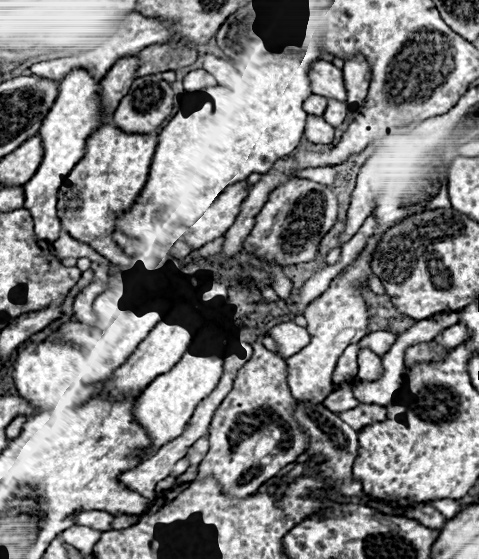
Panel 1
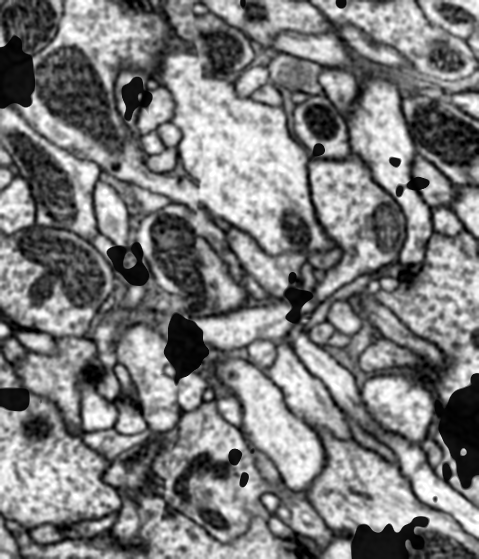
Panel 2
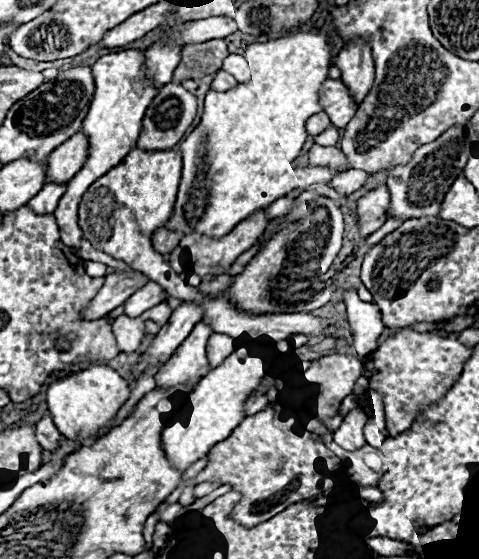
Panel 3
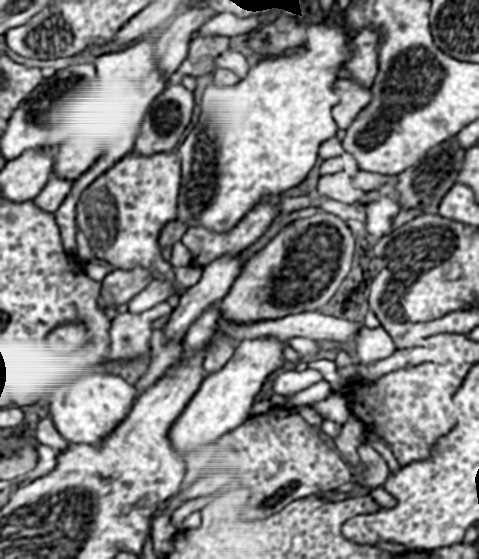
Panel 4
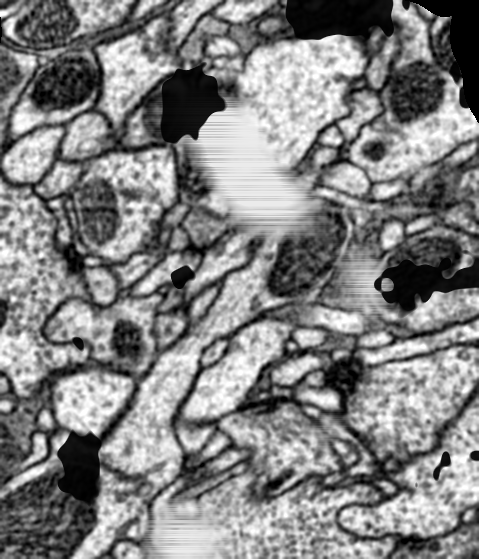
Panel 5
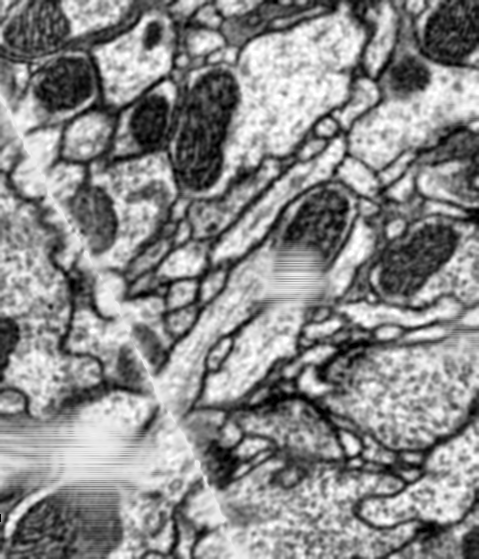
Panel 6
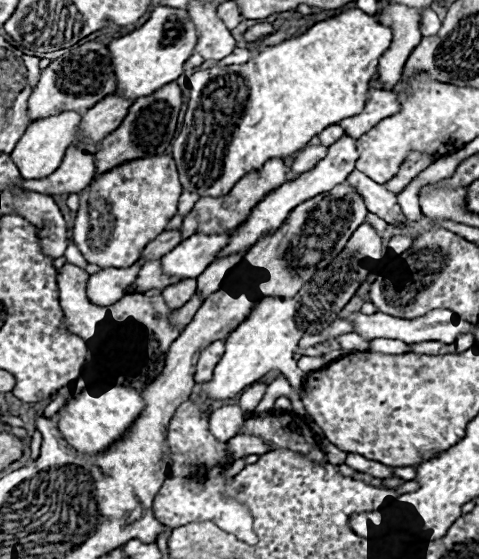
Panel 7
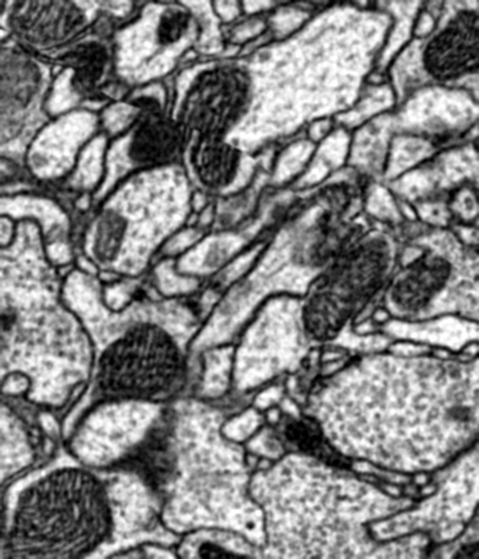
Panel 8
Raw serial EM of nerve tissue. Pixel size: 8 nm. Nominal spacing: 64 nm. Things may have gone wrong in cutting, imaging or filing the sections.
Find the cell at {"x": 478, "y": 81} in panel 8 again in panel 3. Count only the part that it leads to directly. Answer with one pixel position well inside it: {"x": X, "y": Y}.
{"x": 461, "y": 18}

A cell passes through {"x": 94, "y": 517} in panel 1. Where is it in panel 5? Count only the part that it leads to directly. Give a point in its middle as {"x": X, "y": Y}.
{"x": 125, "y": 552}

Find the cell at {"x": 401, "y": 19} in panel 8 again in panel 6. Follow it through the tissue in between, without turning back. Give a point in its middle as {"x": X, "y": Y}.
{"x": 384, "y": 20}

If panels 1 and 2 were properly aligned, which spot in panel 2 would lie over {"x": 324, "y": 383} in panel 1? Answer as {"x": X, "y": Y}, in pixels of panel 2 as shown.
{"x": 149, "y": 408}

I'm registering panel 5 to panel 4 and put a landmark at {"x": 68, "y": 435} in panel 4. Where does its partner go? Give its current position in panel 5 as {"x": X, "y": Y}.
{"x": 64, "y": 423}

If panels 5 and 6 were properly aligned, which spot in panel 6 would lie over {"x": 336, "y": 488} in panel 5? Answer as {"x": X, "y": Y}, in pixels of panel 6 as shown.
{"x": 350, "y": 478}

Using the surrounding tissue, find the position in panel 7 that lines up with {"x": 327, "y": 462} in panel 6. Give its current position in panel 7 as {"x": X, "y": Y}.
{"x": 314, "y": 471}

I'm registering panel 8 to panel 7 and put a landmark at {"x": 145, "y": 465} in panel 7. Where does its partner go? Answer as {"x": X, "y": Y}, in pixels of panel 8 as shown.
{"x": 156, "y": 470}

